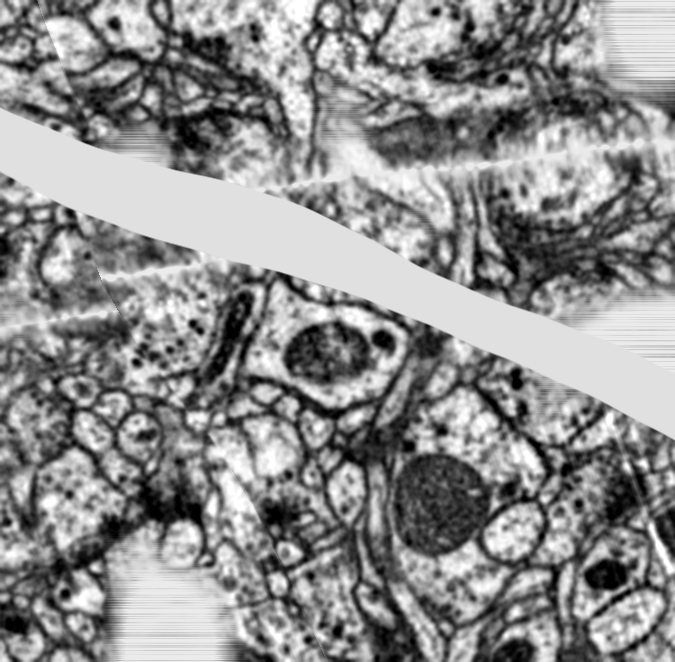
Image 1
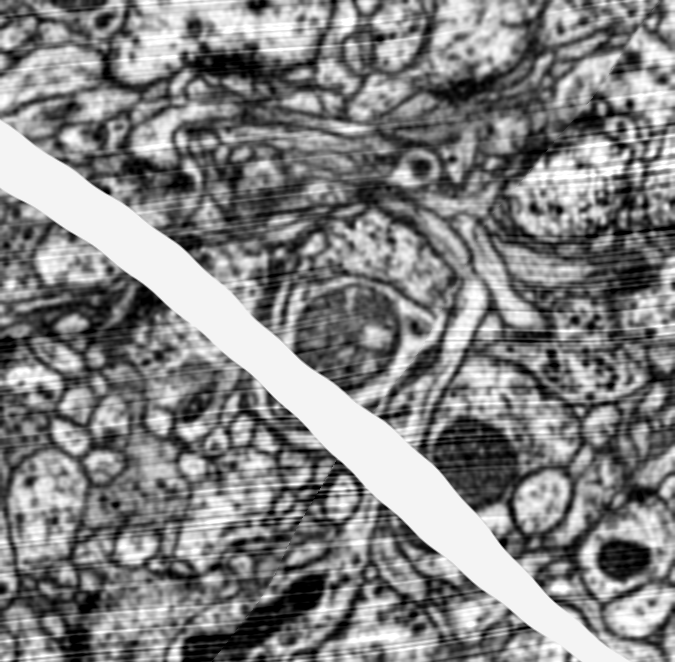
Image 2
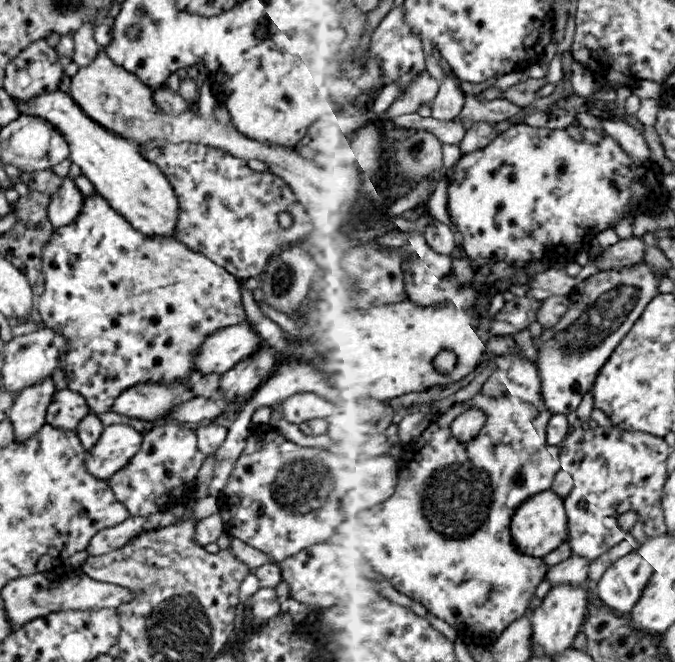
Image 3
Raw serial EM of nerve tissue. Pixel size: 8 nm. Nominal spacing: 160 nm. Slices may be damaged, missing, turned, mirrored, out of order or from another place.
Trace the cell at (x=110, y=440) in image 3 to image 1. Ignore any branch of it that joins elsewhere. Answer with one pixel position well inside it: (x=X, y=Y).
(x=138, y=436)

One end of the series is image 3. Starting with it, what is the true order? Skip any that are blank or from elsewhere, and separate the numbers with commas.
3, 1, 2

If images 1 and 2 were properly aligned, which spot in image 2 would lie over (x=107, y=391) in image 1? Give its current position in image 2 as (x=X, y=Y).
(x=76, y=386)

